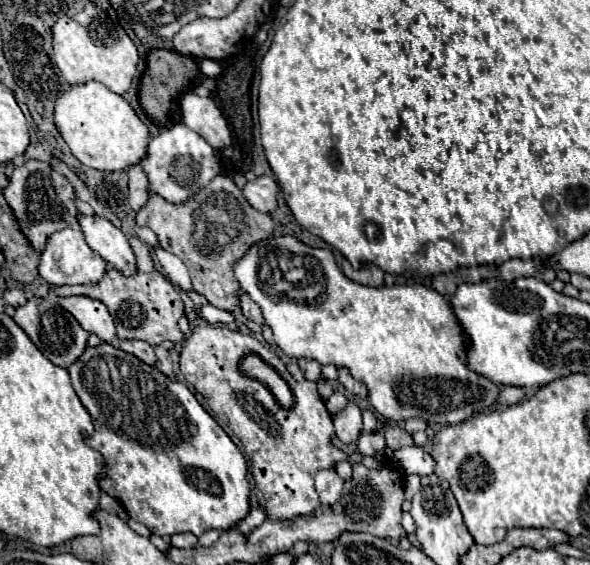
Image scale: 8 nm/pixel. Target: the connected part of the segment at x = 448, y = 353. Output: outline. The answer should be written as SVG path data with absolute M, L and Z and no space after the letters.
M294 236L268 238L268 240L262 240L262 242L254 244L246 252L246 256L240 262L234 264L234 274L236 274L242 290L248 292L250 298L262 308L266 324L272 328L274 340L286 356L290 356L290 358L310 358L310 360L316 360L320 364L346 366L356 380L360 380L368 386L368 396L370 396L370 404L374 406L374 410L380 412L382 416L394 420L394 422L416 416L416 418L426 420L428 424L442 424L442 426L460 424L462 420L468 420L472 414L486 412L488 408L492 408L498 402L502 384L496 384L490 378L484 378L482 374L476 374L474 370L468 370L468 362L464 362L464 330L460 330L460 322L456 322L456 316L452 314L452 308L448 306L446 298L442 294L438 294L436 290L432 290L432 288L426 288L422 284L414 284L414 286L380 286L380 288L356 284L356 282L348 280L342 274L342 270L336 266L334 254L330 250L310 248L310 246L302 244L300 240L296 240Z

